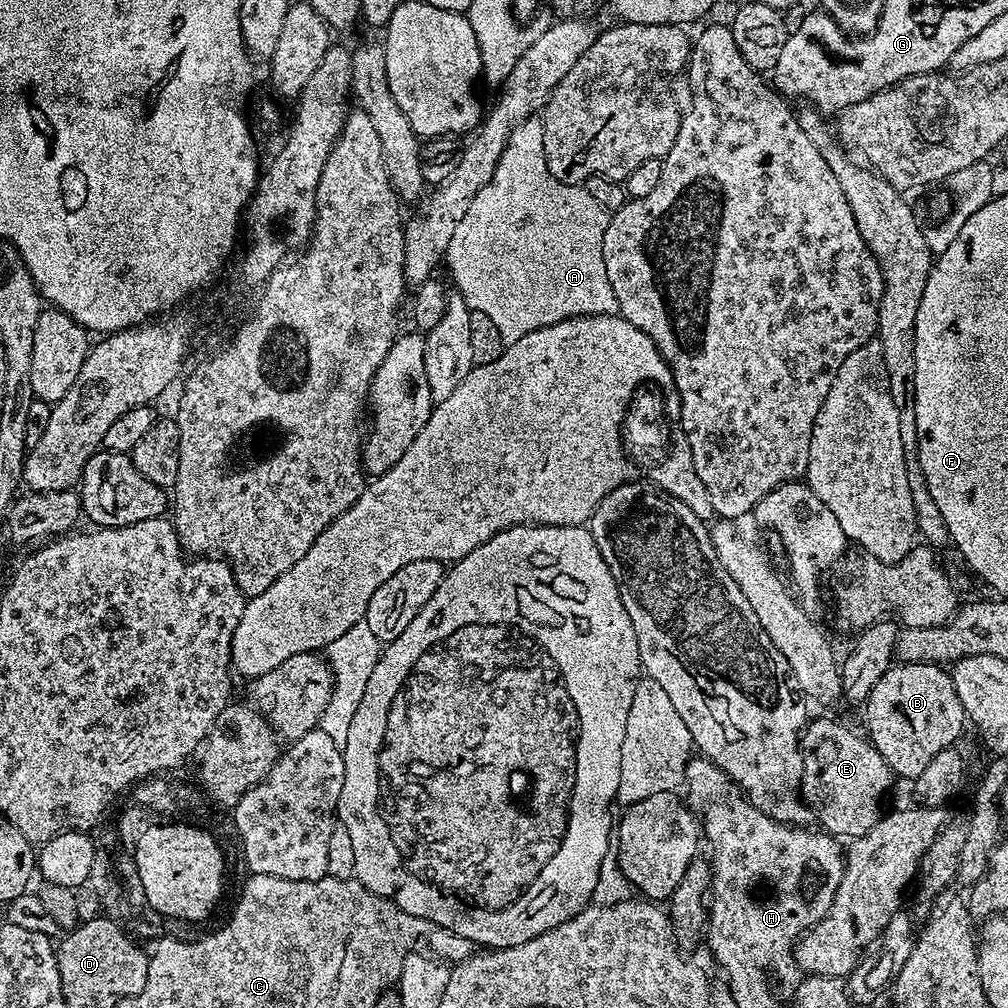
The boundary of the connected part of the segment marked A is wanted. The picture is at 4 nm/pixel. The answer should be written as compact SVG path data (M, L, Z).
M539 115L530 116L527 120L517 124L516 129L510 134L506 150L502 150L502 158L498 158L498 166L494 170L492 180L474 194L474 202L470 202L470 210L466 210L466 218L454 226L454 238L450 238L446 268L452 275L455 291L462 294L469 308L473 312L486 314L498 334L502 334L502 342L505 346L518 342L518 338L526 338L534 330L542 326L554 326L558 322L568 320L572 316L610 316L619 313L618 298L614 298L614 289L610 286L610 278L606 278L606 262L602 262L602 238L606 234L608 225L608 211L579 184L563 184L546 166L546 146L544 145L544 121Z

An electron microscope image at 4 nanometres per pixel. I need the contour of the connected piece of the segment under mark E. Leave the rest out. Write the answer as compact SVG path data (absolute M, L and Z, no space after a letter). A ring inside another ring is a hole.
M813 719L800 733L800 753L804 763L802 795L814 820L823 831L837 837L855 838L866 834L882 815L880 803L894 781L894 773L863 735L855 736L840 724Z

